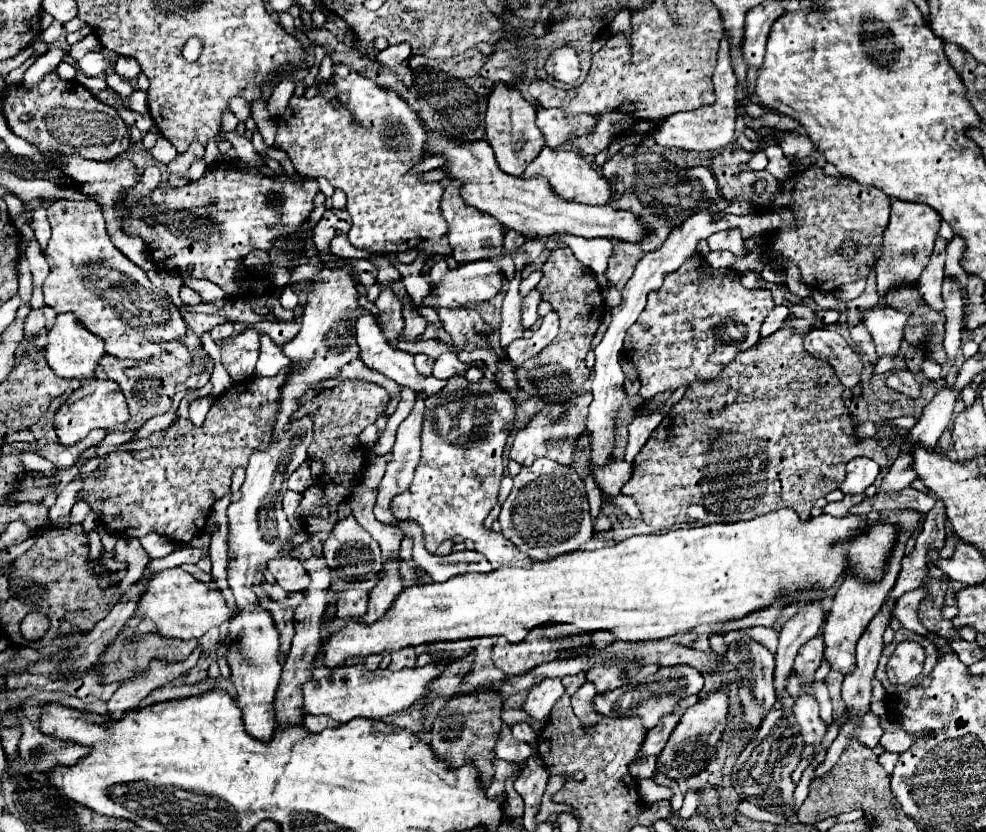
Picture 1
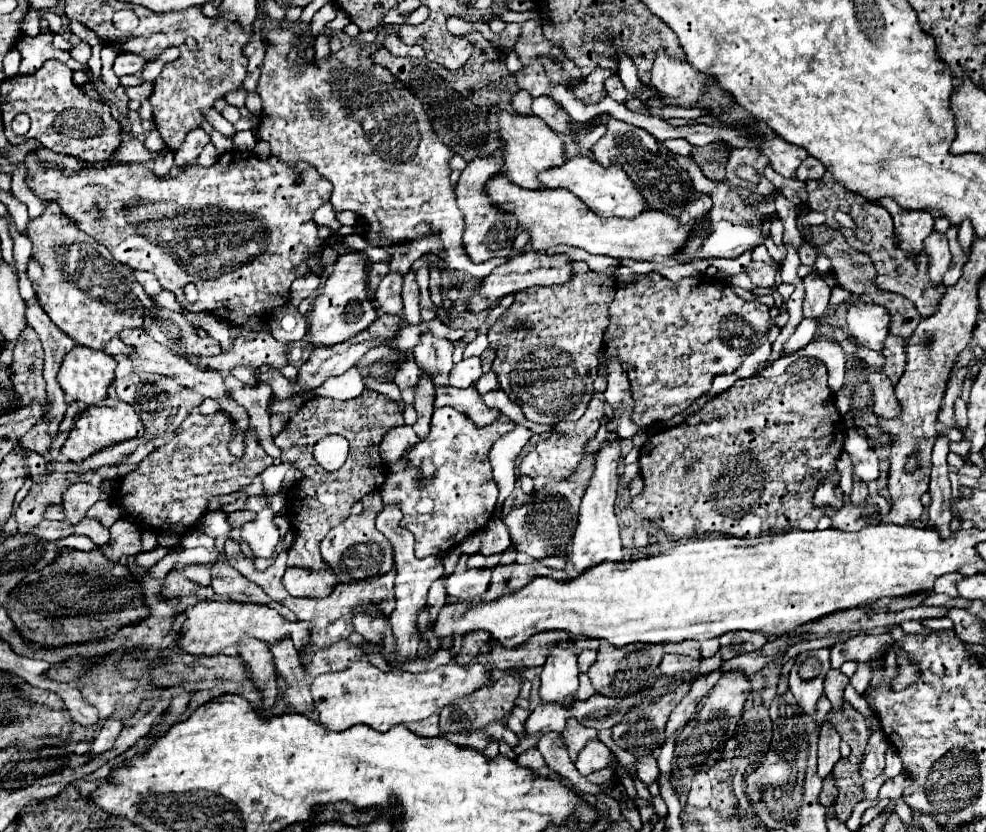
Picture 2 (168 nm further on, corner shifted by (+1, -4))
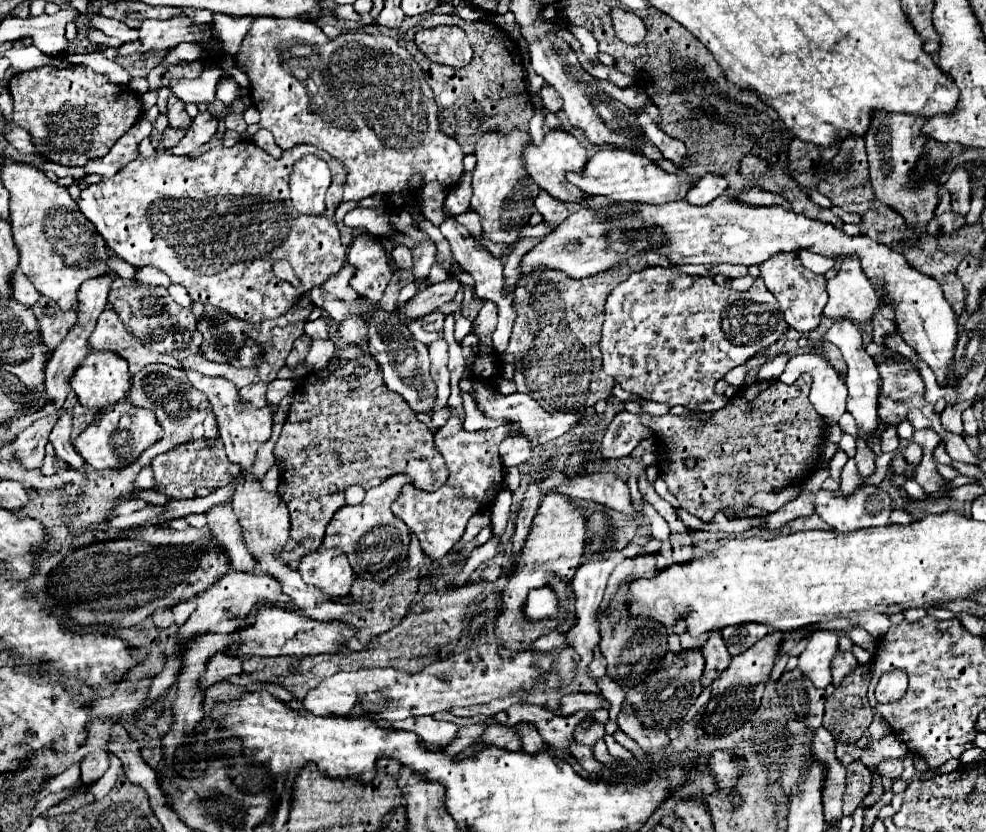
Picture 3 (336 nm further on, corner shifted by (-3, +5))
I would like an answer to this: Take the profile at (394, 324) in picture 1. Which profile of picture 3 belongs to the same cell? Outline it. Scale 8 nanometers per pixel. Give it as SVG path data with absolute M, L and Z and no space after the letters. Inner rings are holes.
M397 245L393 251L391 251L391 259L395 261L395 265L399 267L399 269L411 269L413 267L413 263L411 263L411 249L407 249L407 247L403 247L403 245Z

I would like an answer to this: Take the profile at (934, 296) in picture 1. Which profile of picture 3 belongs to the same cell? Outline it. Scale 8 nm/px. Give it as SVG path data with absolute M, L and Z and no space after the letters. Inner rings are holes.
M945 213L945 215L937 215L929 221L927 225L927 233L929 235L949 235L953 231L957 231L959 227L965 225L965 217L963 215L955 215L955 213Z

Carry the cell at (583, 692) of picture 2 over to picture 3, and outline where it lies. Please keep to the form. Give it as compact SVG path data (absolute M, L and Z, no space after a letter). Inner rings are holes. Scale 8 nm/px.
M595 649L595 657L593 657L587 673L589 673L589 677L593 677L593 679L599 679L599 677L603 677L603 675L607 673L607 661L603 659L603 655L601 655L599 649Z

